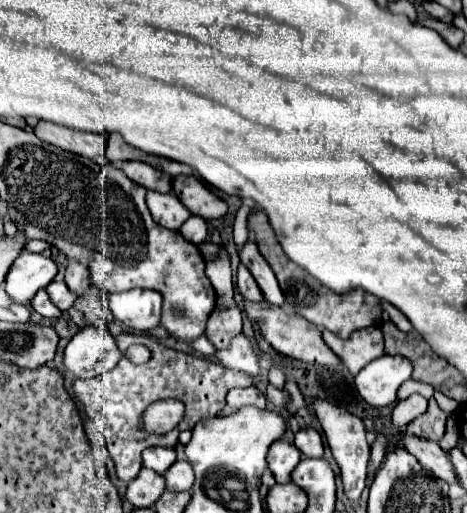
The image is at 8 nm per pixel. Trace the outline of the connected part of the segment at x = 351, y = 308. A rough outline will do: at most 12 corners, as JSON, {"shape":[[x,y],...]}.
{"shape":[[264,211],[250,215],[260,253],[294,313],[346,339],[378,325],[380,299],[338,295],[282,251]]}

